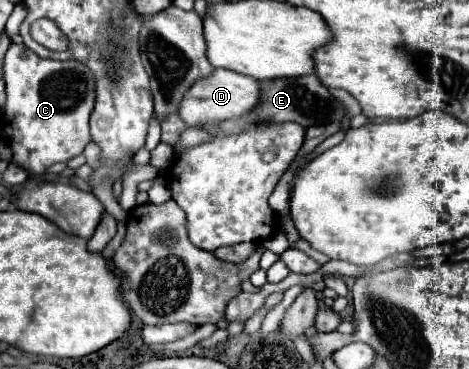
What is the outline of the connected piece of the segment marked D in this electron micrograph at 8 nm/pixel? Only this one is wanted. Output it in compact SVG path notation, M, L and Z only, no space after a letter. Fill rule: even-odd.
M214 69L210 75L200 77L186 91L186 95L180 101L178 113L192 127L200 127L202 123L210 123L210 121L220 123L220 121L226 121L236 115L244 115L250 109L254 109L254 105L258 103L258 95L260 95L260 85L252 77L238 75L228 69Z

